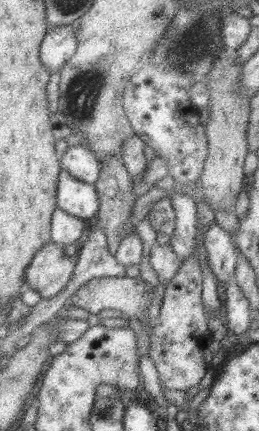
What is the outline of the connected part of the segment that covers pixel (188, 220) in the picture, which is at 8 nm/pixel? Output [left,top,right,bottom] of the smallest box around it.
[167,193,196,259]

